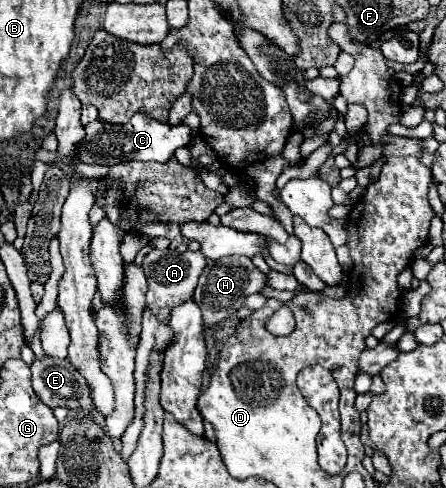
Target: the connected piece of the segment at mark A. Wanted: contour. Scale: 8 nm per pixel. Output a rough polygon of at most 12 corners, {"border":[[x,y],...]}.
{"border":[[200,251],[144,257],[146,309],[166,323],[206,267]]}

